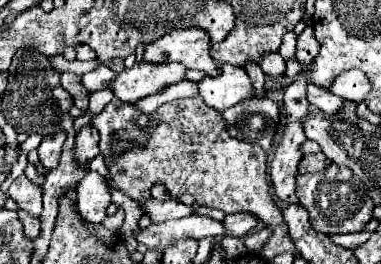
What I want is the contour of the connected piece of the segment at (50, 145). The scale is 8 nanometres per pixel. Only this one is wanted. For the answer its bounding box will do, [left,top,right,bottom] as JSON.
[39,131,67,169]

